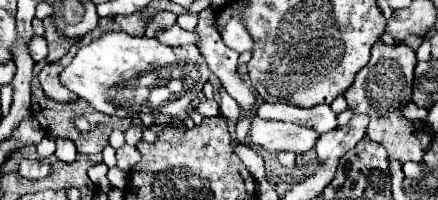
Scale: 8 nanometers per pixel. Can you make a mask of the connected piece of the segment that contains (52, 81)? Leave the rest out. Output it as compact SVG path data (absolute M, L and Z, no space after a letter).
M68 53L64 59L60 61L54 61L54 63L46 63L44 69L40 71L40 85L44 89L44 93L54 99L54 101L60 101L60 103L70 103L70 101L76 101L78 97L72 95L72 91L68 91L62 83L60 83L60 73L64 71L64 67L70 63L72 59L72 53Z

